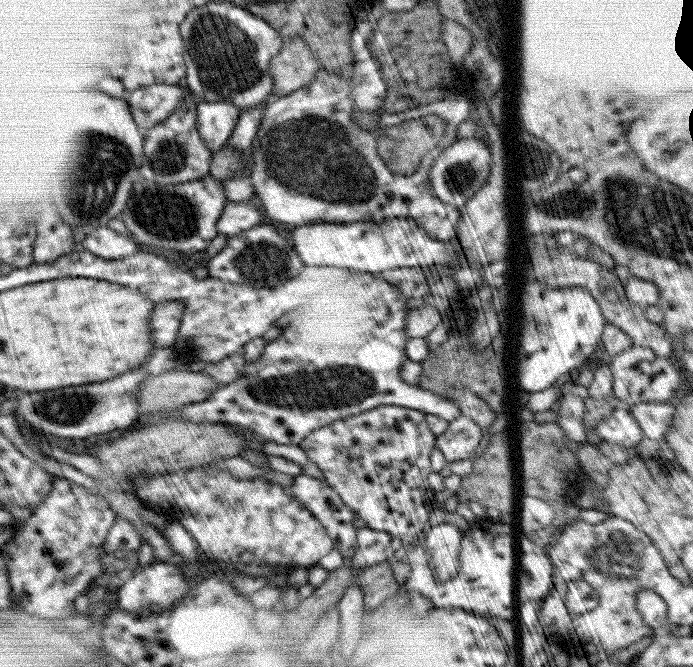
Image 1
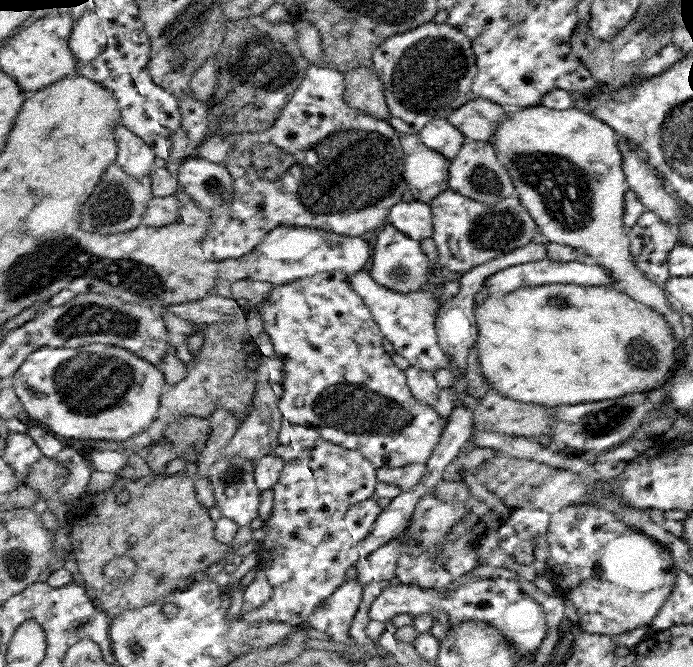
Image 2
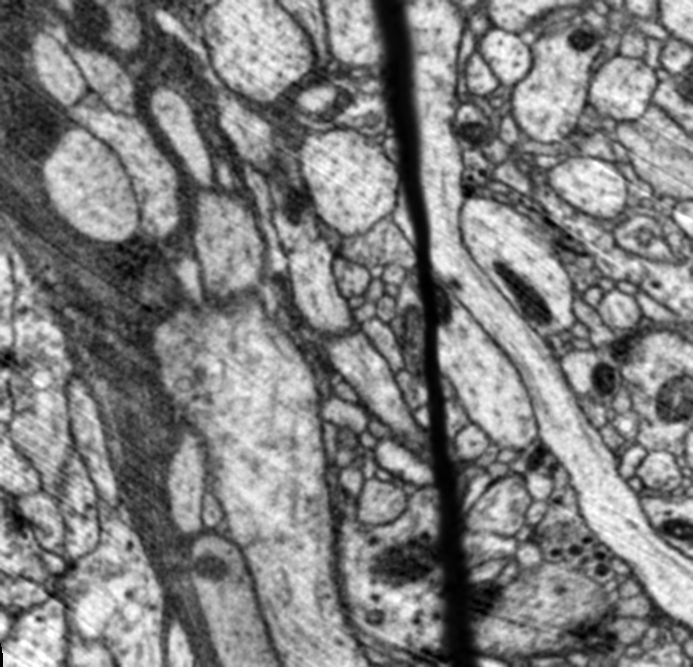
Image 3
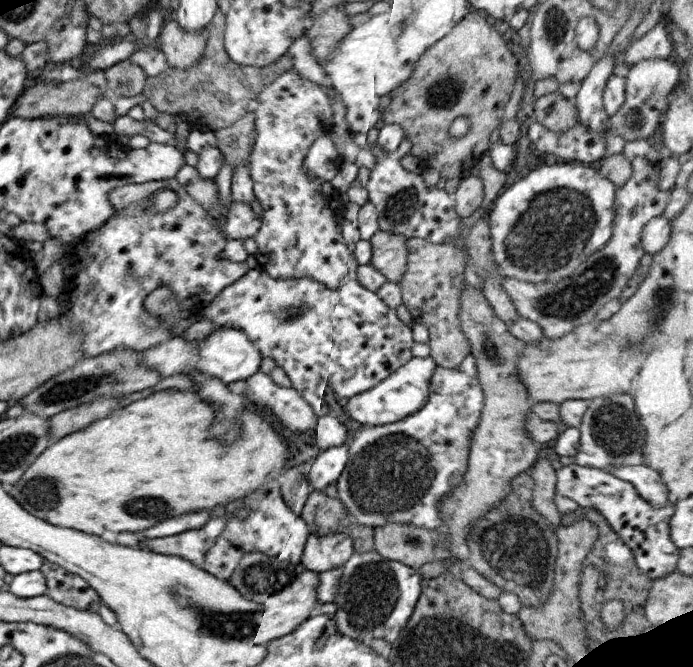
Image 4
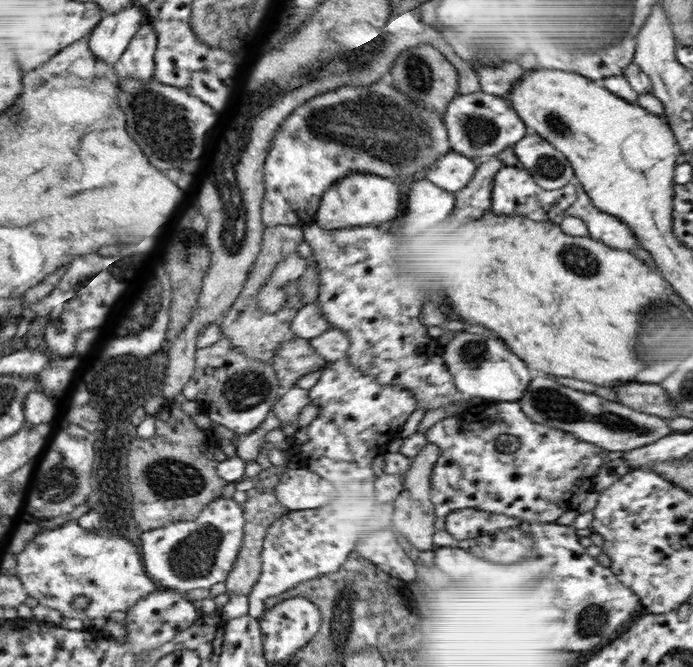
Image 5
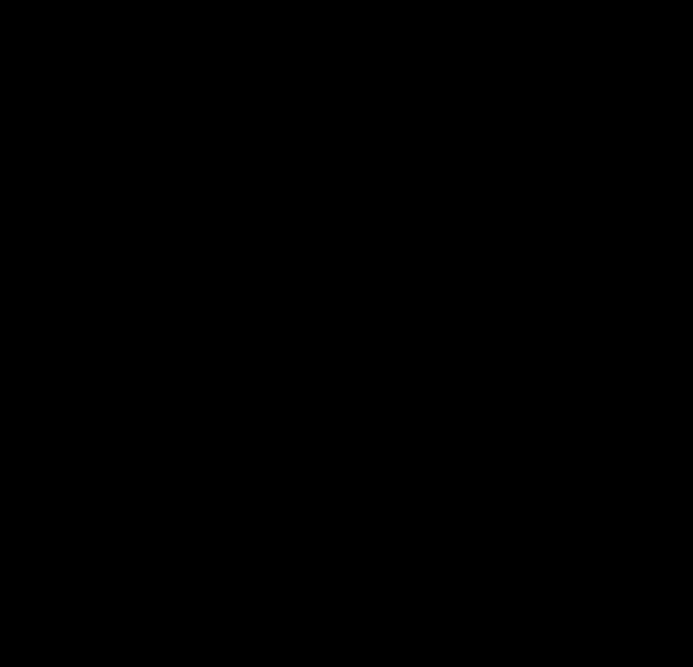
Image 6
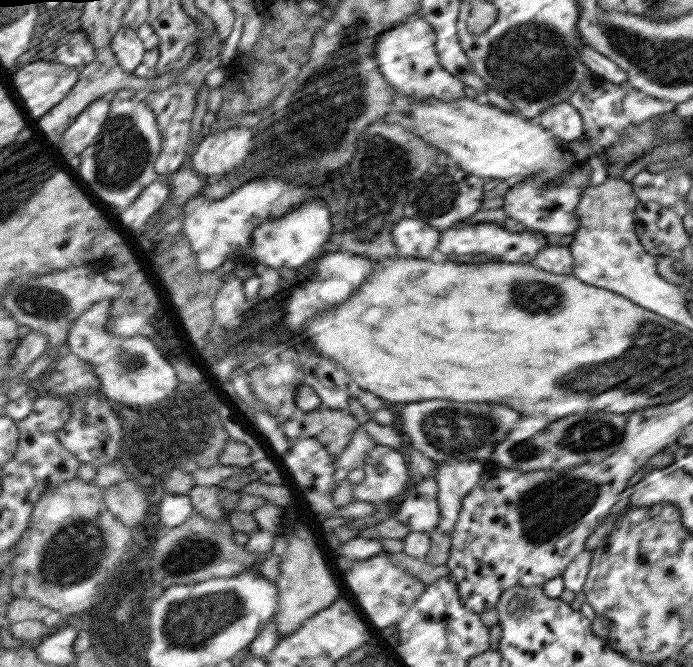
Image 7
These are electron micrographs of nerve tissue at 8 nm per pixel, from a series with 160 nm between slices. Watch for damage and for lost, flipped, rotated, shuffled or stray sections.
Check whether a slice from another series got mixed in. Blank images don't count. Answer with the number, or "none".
3

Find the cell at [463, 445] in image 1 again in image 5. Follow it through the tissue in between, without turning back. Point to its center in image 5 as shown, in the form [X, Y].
[236, 394]

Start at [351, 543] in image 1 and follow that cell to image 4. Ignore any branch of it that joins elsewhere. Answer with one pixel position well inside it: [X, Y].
[242, 221]

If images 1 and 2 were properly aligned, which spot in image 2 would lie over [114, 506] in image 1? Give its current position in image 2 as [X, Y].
[541, 522]

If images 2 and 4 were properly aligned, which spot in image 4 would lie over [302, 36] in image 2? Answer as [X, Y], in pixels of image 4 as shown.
[486, 576]

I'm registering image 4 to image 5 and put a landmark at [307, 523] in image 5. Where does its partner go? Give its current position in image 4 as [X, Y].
[289, 141]

